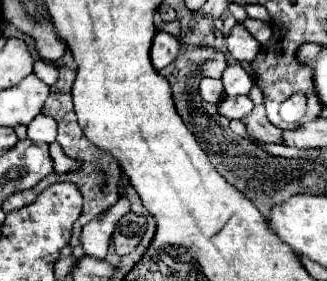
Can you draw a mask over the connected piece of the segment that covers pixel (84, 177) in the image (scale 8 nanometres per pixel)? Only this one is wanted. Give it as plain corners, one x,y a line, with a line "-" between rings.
59,68
59,80
51,86
51,94
43,106
43,112
49,114
49,116
55,116
57,124
59,124
59,134
57,134
57,142
61,144
63,152
69,156
69,158
75,158
83,164
81,170
77,172
69,172
69,174
51,174
49,180
69,180
73,184
77,184
77,188
81,190
81,196
83,196
83,212
79,216
79,220
75,222
73,226
73,236
71,236
71,246
73,246
73,254
77,258
83,258
87,256
83,252
83,248
79,246
79,232
83,228
83,224
91,222
95,216
99,216
101,212
105,212
107,208
111,208
117,198
119,198
119,182
121,182
121,170
119,170
119,164
117,160
109,154
109,152
103,152
101,148
95,148
95,144
91,144
79,124
77,124
77,116
75,116
75,110
73,110
73,102
71,102
71,88
73,88
73,82
75,82
75,70
71,68

